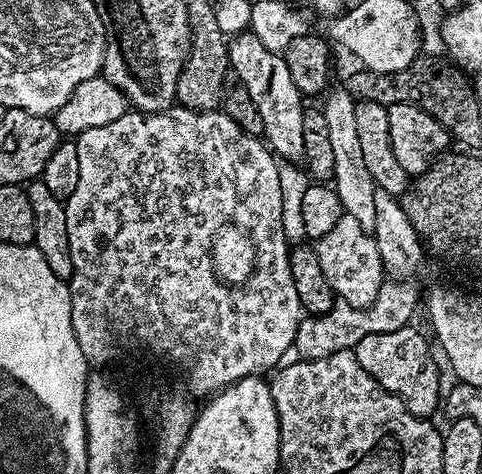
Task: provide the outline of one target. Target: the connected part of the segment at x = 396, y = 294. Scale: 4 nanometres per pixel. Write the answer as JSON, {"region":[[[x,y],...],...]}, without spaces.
{"region":[[[387,279],[381,283],[375,301],[365,308],[352,306],[346,299],[336,298],[332,309],[327,313],[304,316],[300,321],[299,329],[296,330],[296,341],[294,343],[301,358],[313,360],[326,359],[331,353],[355,349],[359,341],[373,333],[395,332],[396,329],[408,326],[412,322],[411,317],[415,313],[420,297],[421,300],[423,297],[423,291],[421,295],[418,285],[413,281],[415,280]]]}

